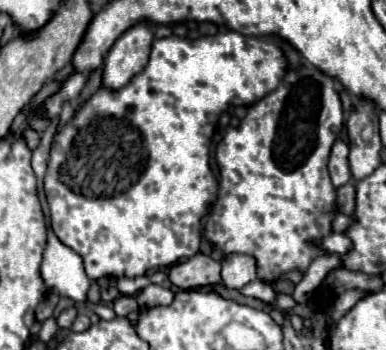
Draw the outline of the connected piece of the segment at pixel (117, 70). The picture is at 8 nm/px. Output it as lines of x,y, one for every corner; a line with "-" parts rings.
138,22
128,28
110,48
104,58
102,86
122,88
128,80
148,64
150,46
154,40
154,28
148,22

